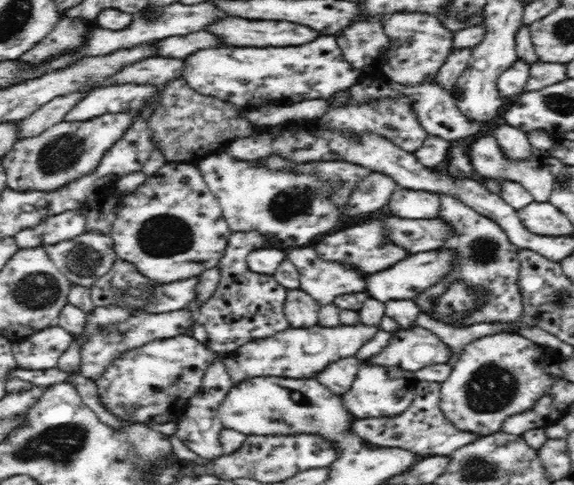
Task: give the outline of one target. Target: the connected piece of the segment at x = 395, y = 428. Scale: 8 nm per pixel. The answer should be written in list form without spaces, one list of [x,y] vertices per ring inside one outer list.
[[[417,381],[415,398],[411,406],[403,413],[395,417],[354,419],[351,428],[361,440],[365,440],[372,447],[399,447],[422,458],[449,456],[459,447],[473,443],[475,439],[479,439],[482,435],[457,429],[441,411],[440,401],[439,383]]]

